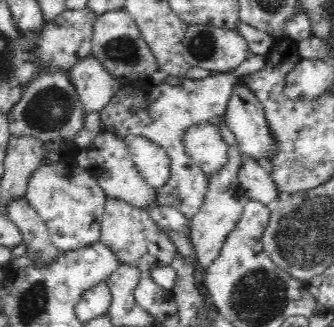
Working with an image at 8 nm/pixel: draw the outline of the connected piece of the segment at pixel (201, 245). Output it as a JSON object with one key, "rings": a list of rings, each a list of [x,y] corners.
{"rings":[[[223,113],[213,118],[212,122],[218,126],[222,139],[229,145],[229,156],[225,166],[217,174],[208,177],[208,192],[205,195],[204,204],[198,214],[189,221],[190,231],[187,233],[193,243],[196,260],[205,268],[217,258],[229,231],[233,230],[235,224],[239,222],[245,204],[247,204],[245,191],[240,187],[240,180],[238,179],[239,168],[243,164],[243,154],[238,149],[238,142],[233,131],[227,127],[227,115]]]}

